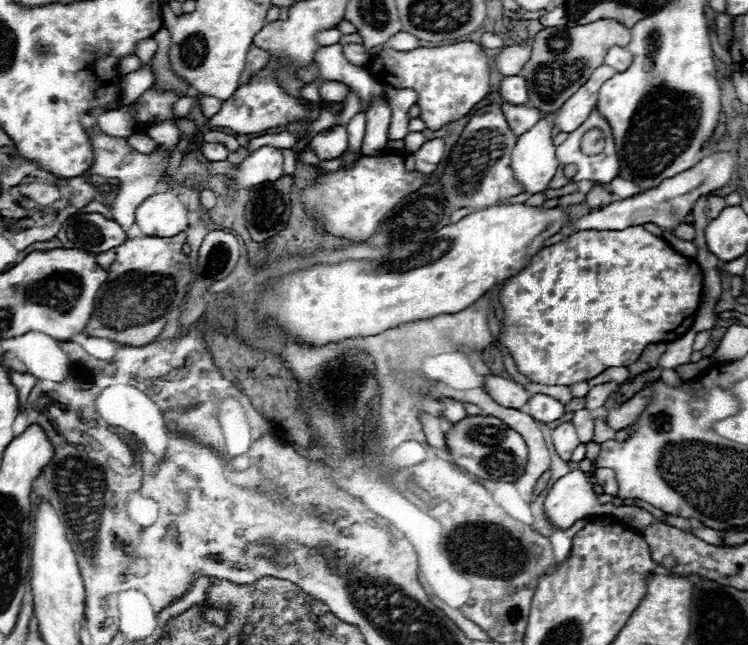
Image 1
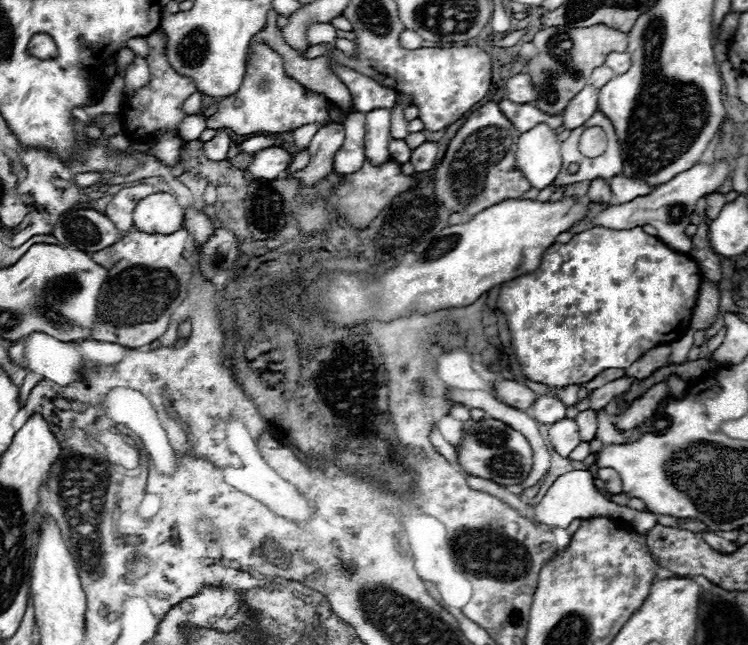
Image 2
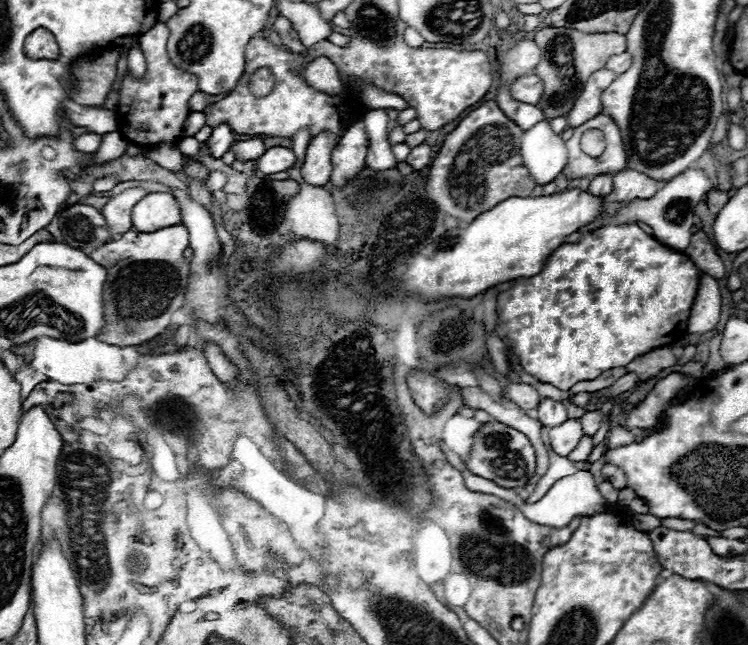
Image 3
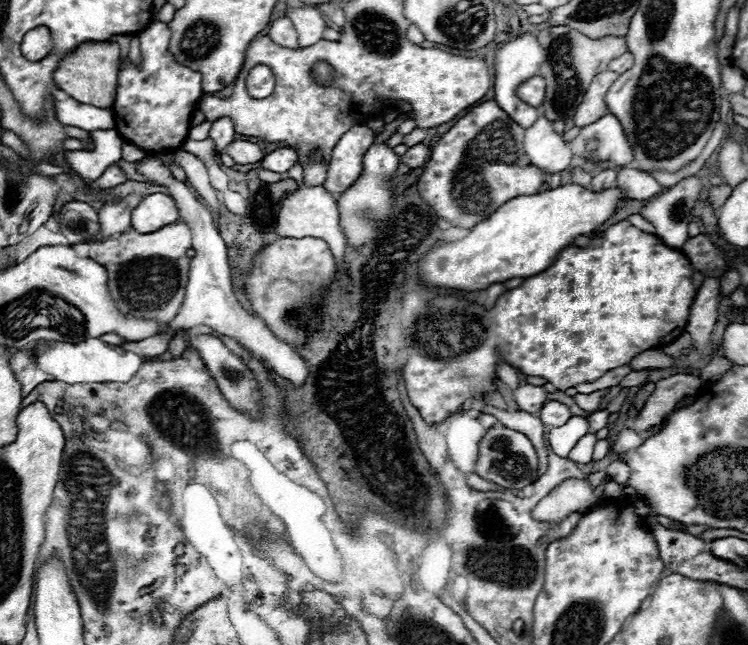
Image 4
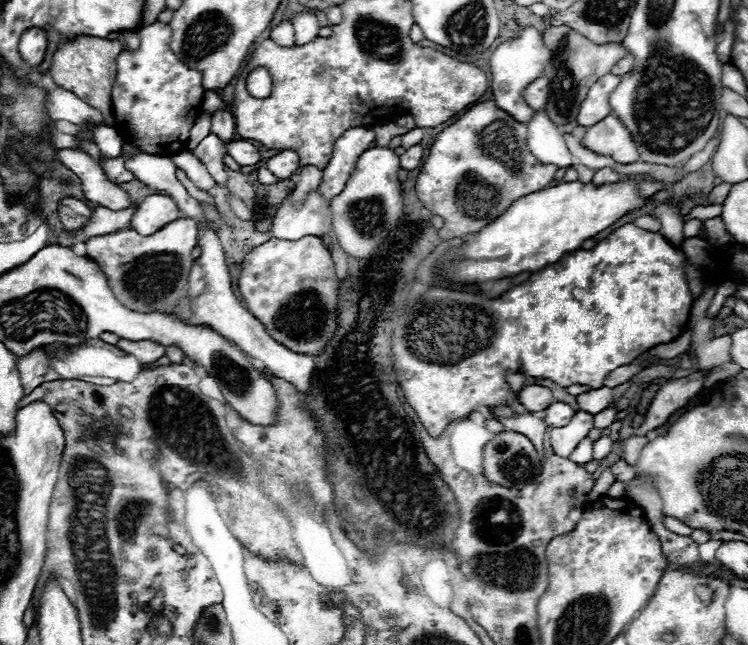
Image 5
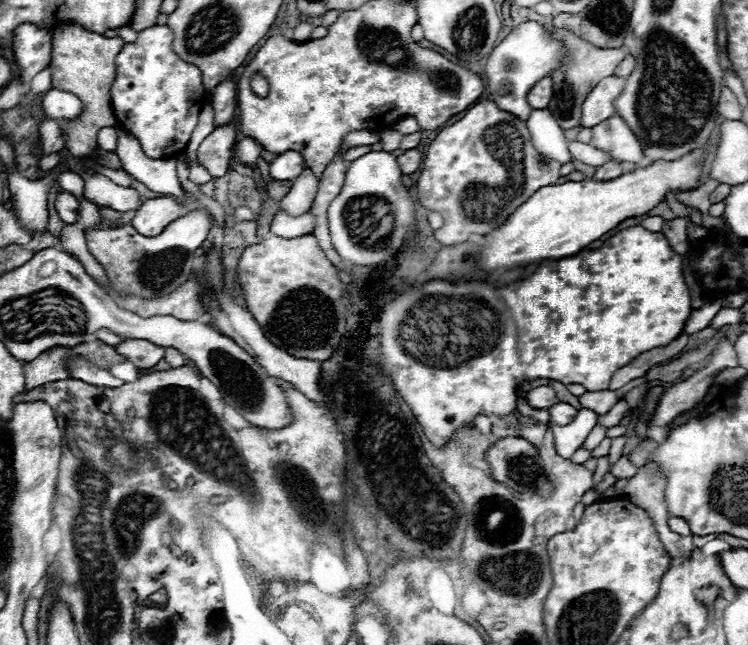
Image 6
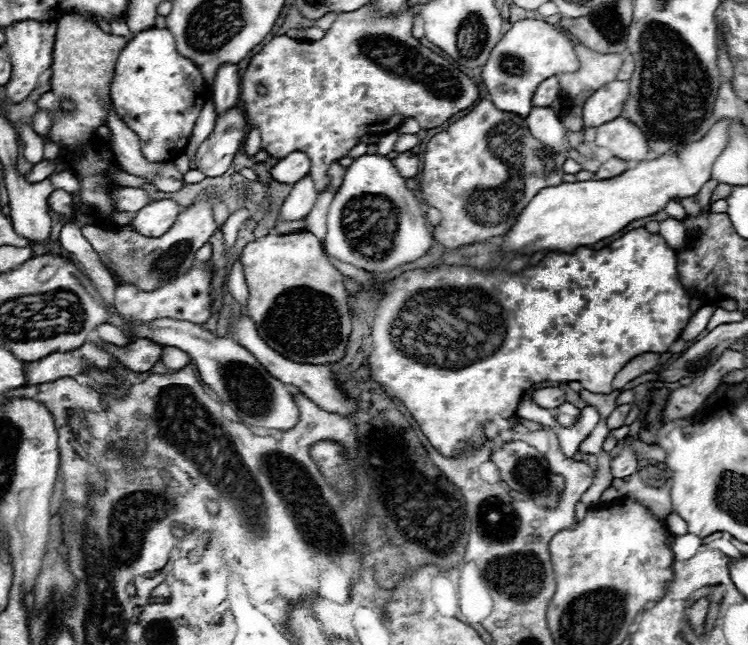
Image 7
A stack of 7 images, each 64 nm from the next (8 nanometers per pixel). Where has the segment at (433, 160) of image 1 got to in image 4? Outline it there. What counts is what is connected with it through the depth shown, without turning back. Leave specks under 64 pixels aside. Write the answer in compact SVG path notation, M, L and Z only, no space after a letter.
M416 144L412 148L408 148L408 152L400 158L402 164L406 164L408 168L420 168L424 166L424 162L428 160L430 156L430 150L424 146L424 144Z

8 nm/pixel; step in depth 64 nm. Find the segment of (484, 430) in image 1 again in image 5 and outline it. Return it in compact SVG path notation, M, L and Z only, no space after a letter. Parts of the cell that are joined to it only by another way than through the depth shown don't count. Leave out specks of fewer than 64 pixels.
M500 432L484 446L484 474L494 484L522 490L536 482L540 456L522 434Z

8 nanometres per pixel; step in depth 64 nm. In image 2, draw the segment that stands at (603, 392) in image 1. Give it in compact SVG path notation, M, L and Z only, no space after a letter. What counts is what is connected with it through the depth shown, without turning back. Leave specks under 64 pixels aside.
M624 376L624 378L618 378L602 388L596 388L592 394L590 394L590 408L592 410L602 410L612 398L624 394L630 386L632 386L634 378L632 376Z

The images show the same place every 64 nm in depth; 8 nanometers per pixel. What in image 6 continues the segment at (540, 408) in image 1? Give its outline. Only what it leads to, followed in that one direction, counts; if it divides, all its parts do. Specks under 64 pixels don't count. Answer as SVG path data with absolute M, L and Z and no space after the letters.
M558 402L556 406L552 406L550 408L550 420L554 422L554 424L558 424L558 426L566 426L566 424L570 424L572 420L574 420L574 416L578 414L578 410L574 408L574 406L570 406L570 404L566 404L566 402Z

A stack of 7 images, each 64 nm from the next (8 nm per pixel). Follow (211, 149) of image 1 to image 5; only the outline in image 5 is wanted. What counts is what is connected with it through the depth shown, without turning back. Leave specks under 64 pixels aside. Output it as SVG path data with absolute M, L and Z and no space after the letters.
M228 108L212 114L212 134L218 134L226 142L234 138L234 116Z

